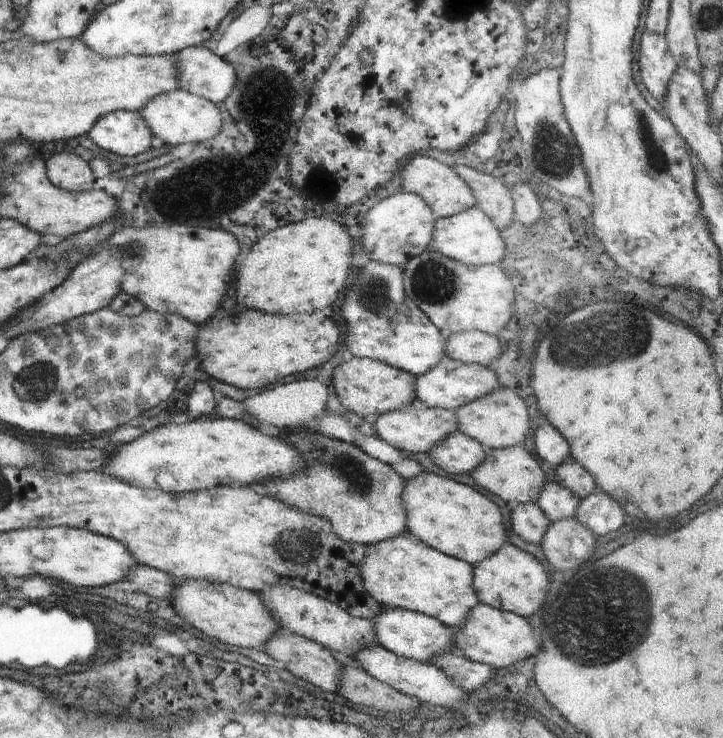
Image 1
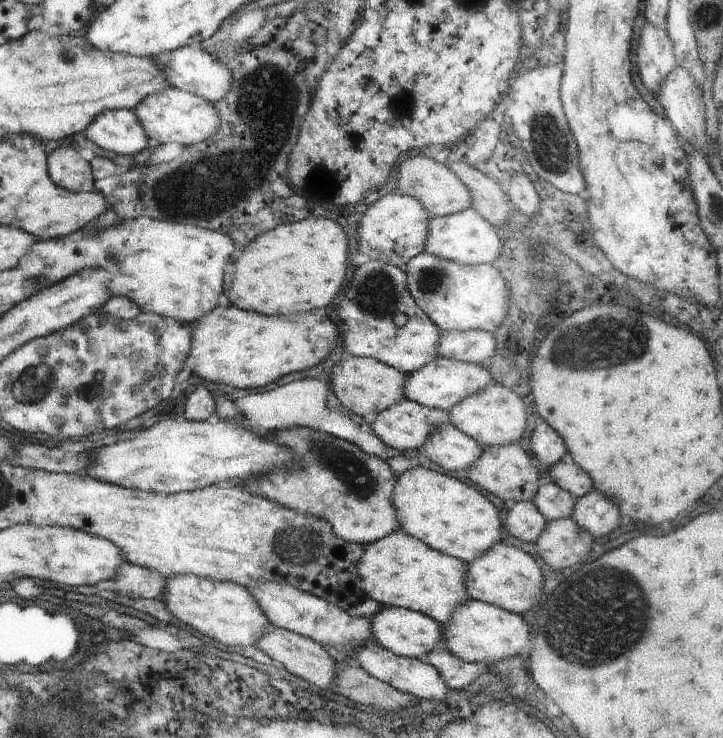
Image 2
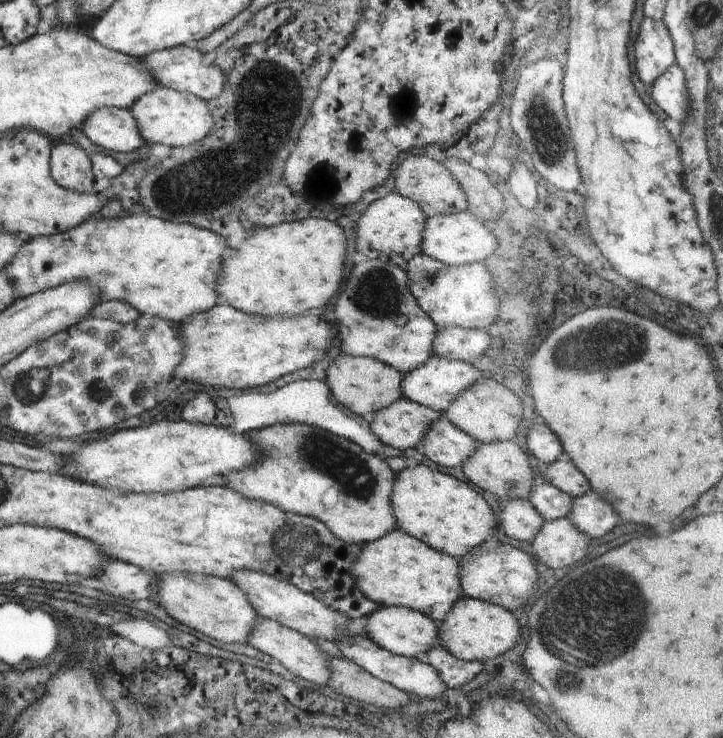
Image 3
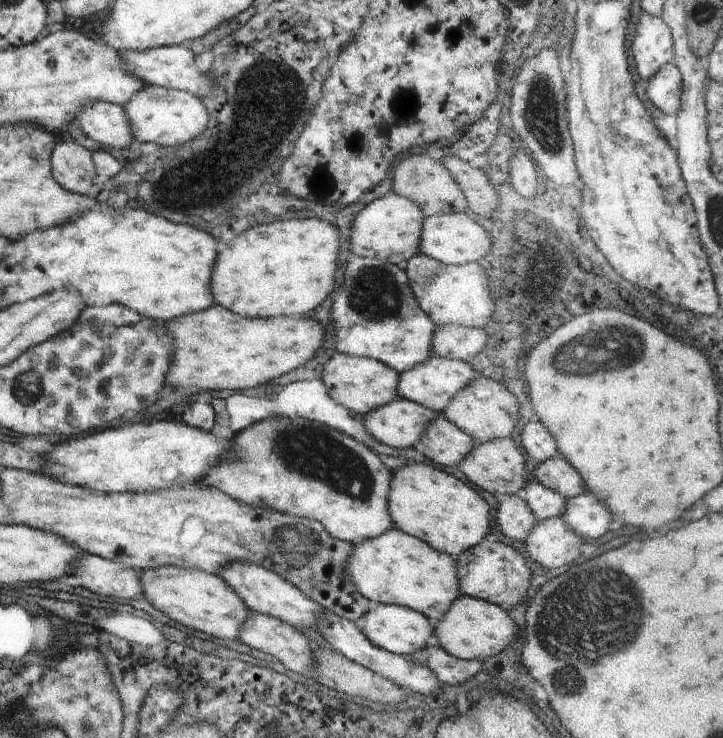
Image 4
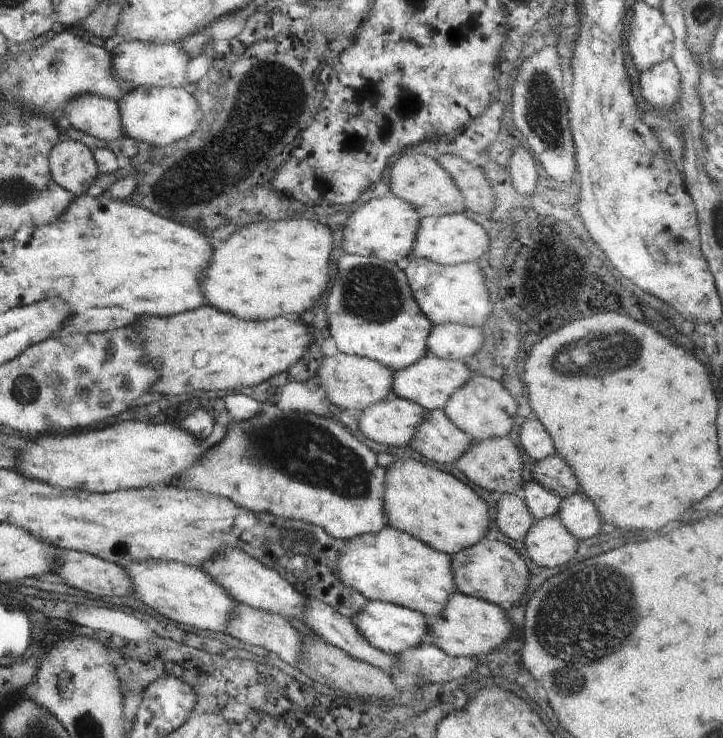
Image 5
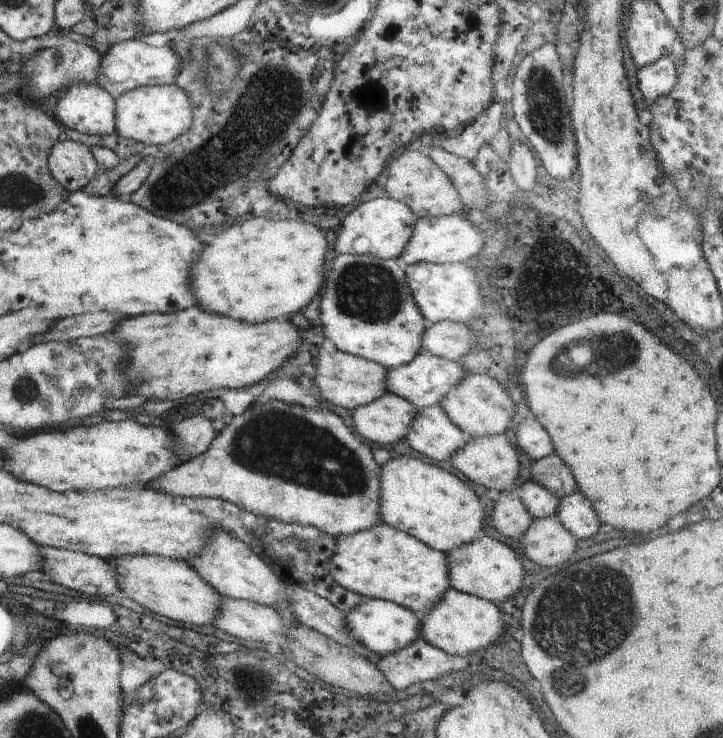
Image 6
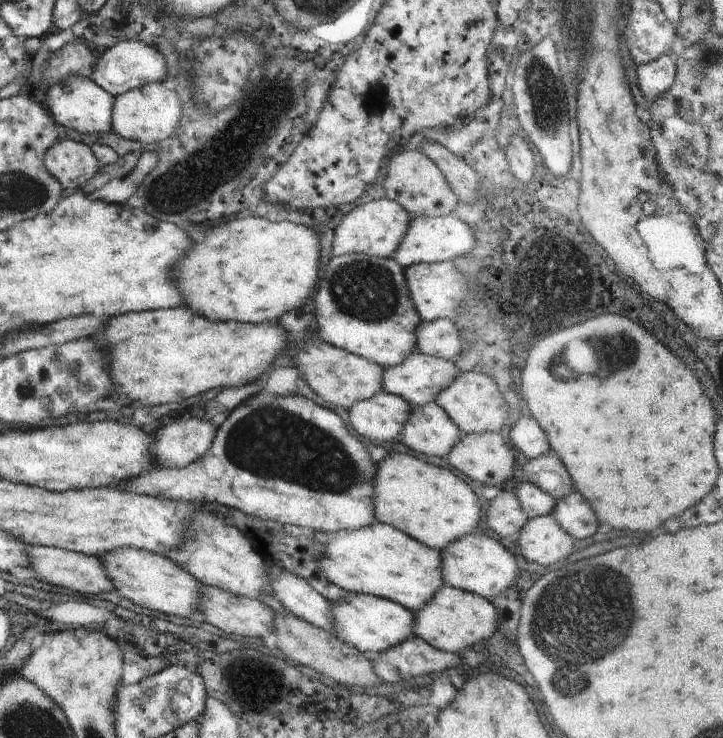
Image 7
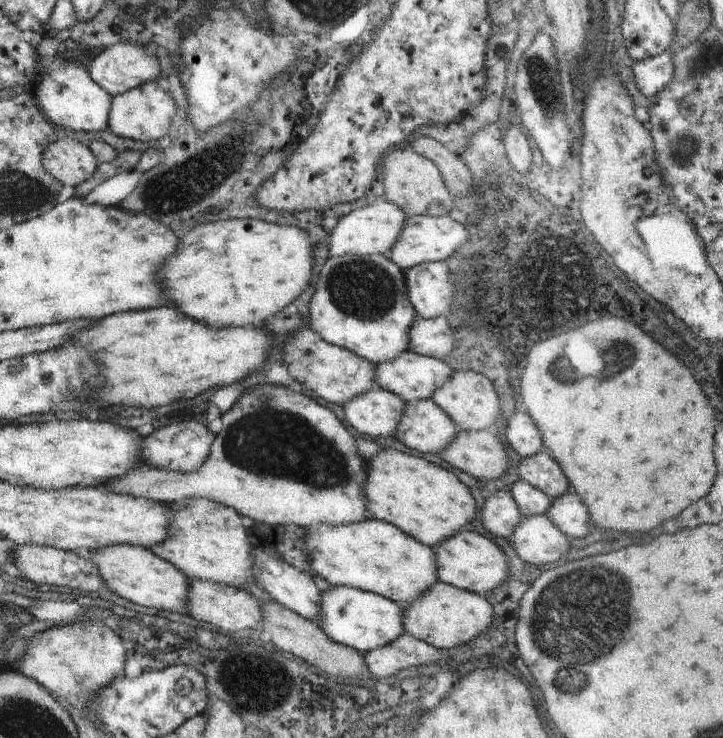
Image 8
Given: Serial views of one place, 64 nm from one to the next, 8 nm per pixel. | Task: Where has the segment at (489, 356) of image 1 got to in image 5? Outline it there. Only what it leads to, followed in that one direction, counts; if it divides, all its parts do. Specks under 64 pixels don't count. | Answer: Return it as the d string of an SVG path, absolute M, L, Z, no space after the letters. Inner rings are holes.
M458 323L433 325L427 338L427 350L441 359L472 362L475 352L482 346L484 335L480 327L469 327Z

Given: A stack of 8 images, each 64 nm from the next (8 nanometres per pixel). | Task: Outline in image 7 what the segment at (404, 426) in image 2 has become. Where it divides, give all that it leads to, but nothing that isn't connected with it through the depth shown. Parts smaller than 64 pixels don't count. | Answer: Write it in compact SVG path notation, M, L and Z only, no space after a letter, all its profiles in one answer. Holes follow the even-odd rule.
M380 390L369 399L354 403L348 409L348 416L360 436L372 442L388 442L398 438L411 410L403 398Z

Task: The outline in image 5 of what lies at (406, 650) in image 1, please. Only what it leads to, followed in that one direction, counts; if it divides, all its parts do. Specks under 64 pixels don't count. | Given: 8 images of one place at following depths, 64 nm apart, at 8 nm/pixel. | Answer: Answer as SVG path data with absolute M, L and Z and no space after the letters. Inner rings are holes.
M368 601L366 606L359 610L359 613L356 613L353 618L353 623L359 633L375 649L395 657L405 650L427 641L428 622L429 620L418 611L384 601Z

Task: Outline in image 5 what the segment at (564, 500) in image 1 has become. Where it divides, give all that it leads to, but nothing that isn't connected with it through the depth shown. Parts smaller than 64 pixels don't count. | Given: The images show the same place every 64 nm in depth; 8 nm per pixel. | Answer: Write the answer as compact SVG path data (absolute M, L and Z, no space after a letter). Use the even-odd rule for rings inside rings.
M536 480L524 482L519 494L536 521L556 515L562 502L560 496L545 489Z

